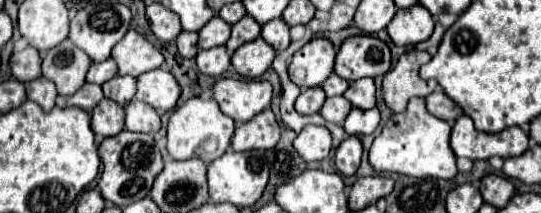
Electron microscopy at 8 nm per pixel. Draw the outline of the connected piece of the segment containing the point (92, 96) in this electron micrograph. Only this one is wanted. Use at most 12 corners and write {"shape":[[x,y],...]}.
{"shape":[[84,84],[72,96],[58,96],[56,106],[92,112],[104,98],[98,84]]}

